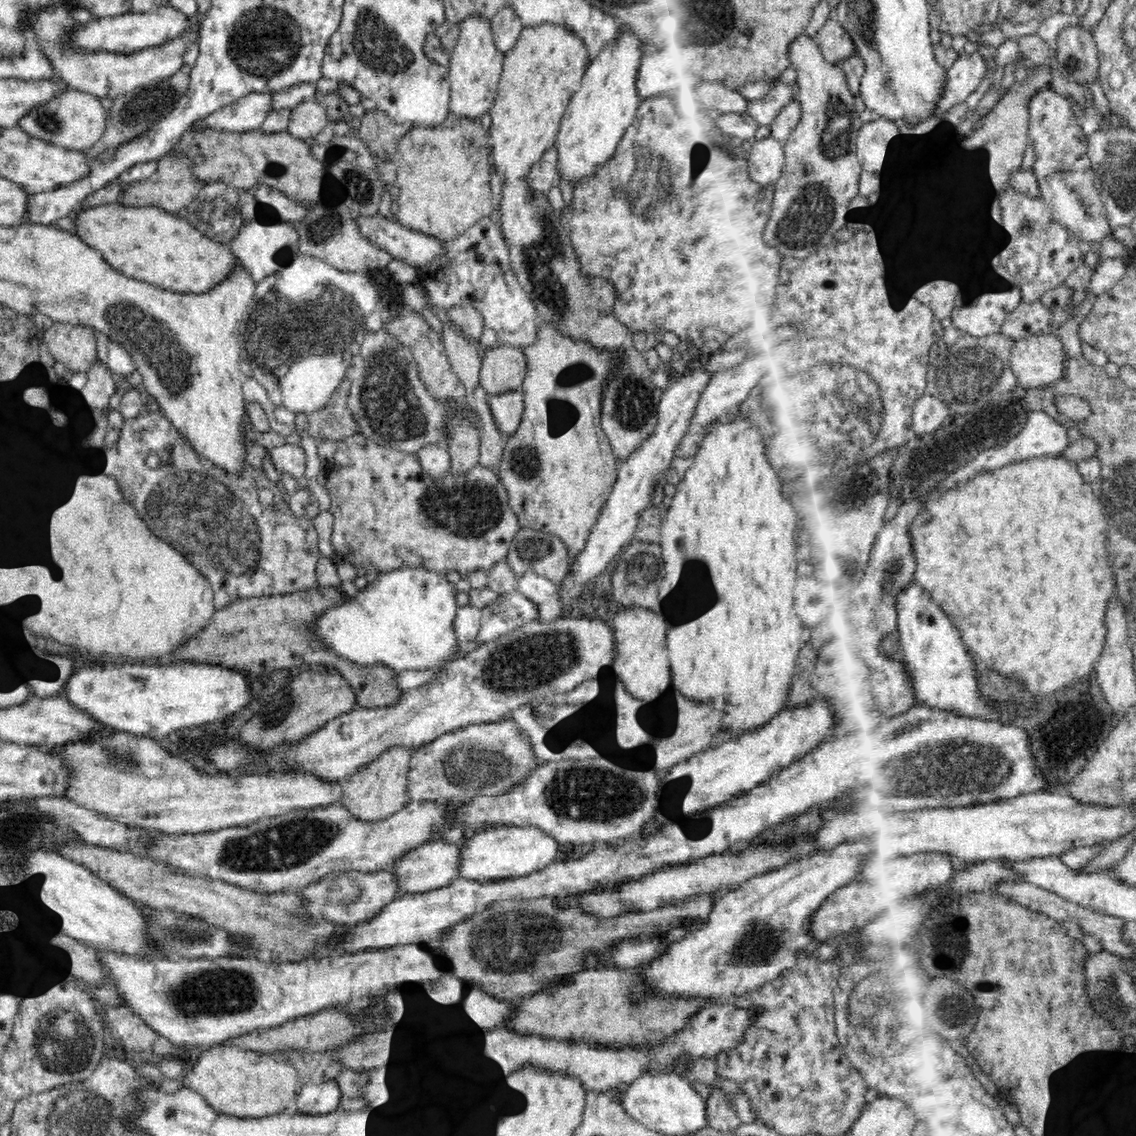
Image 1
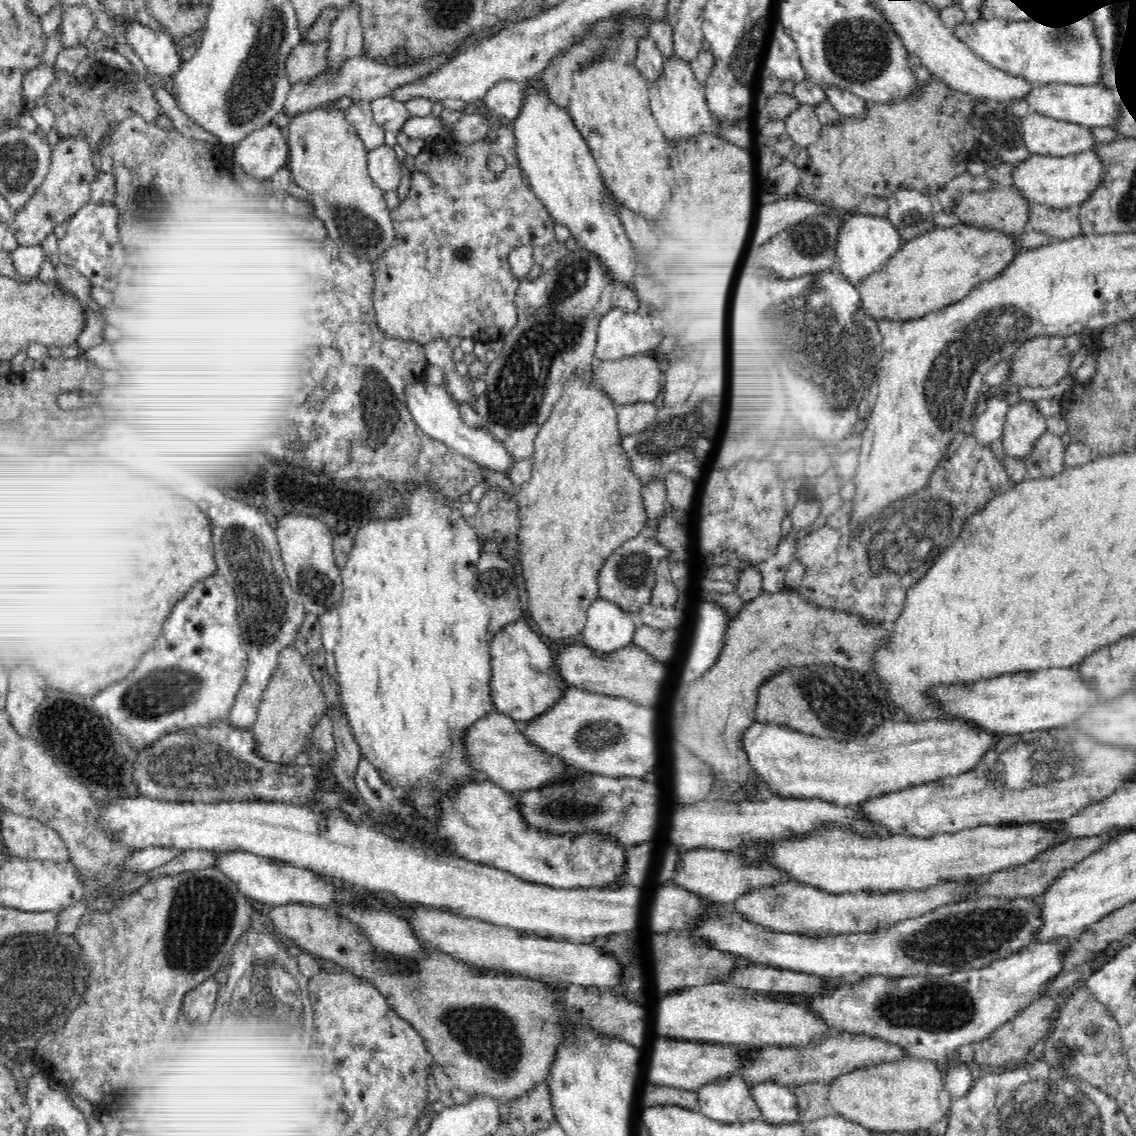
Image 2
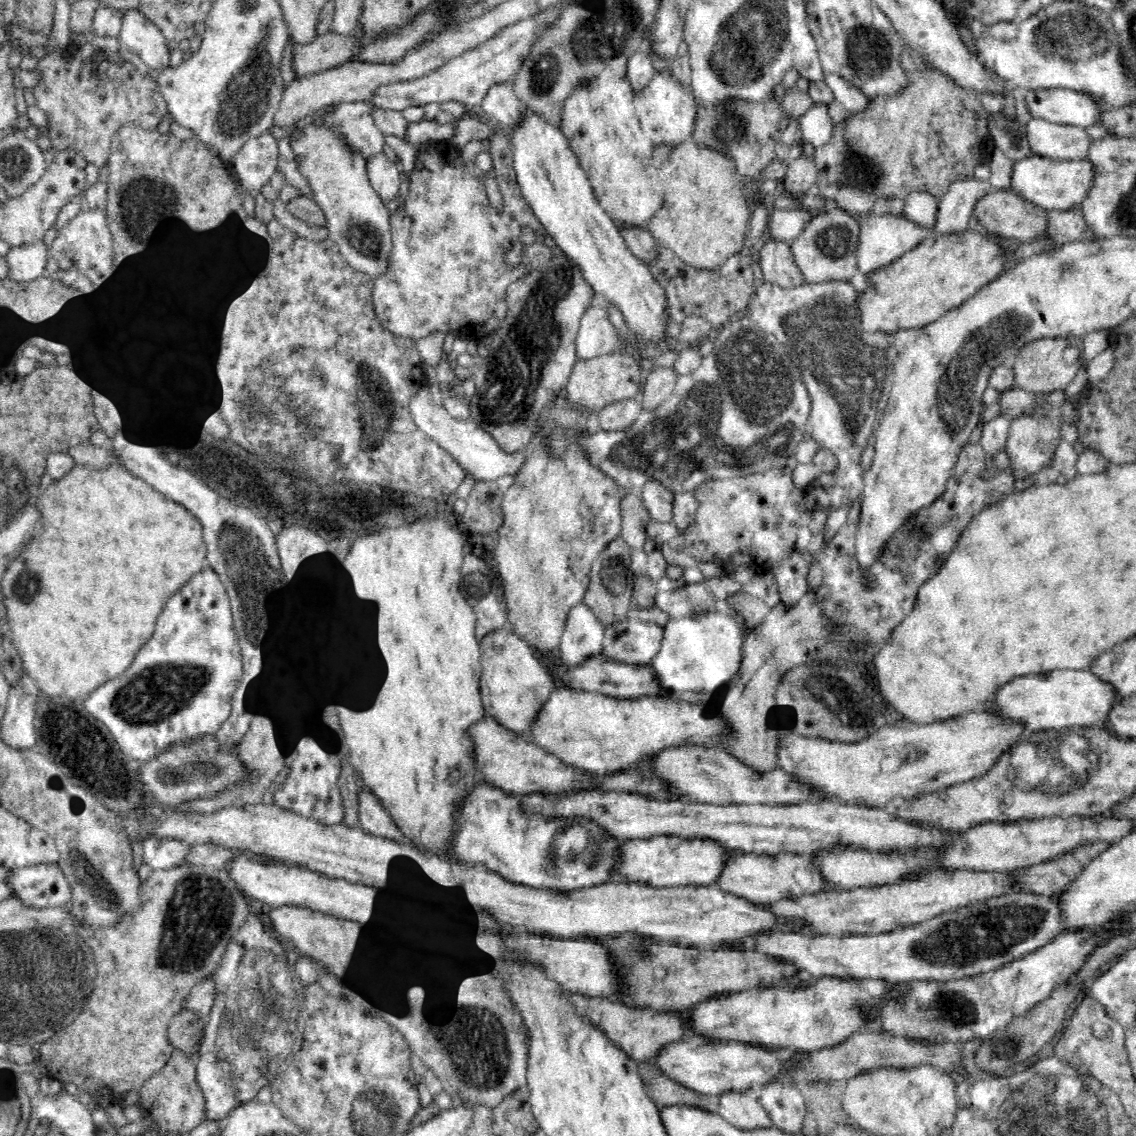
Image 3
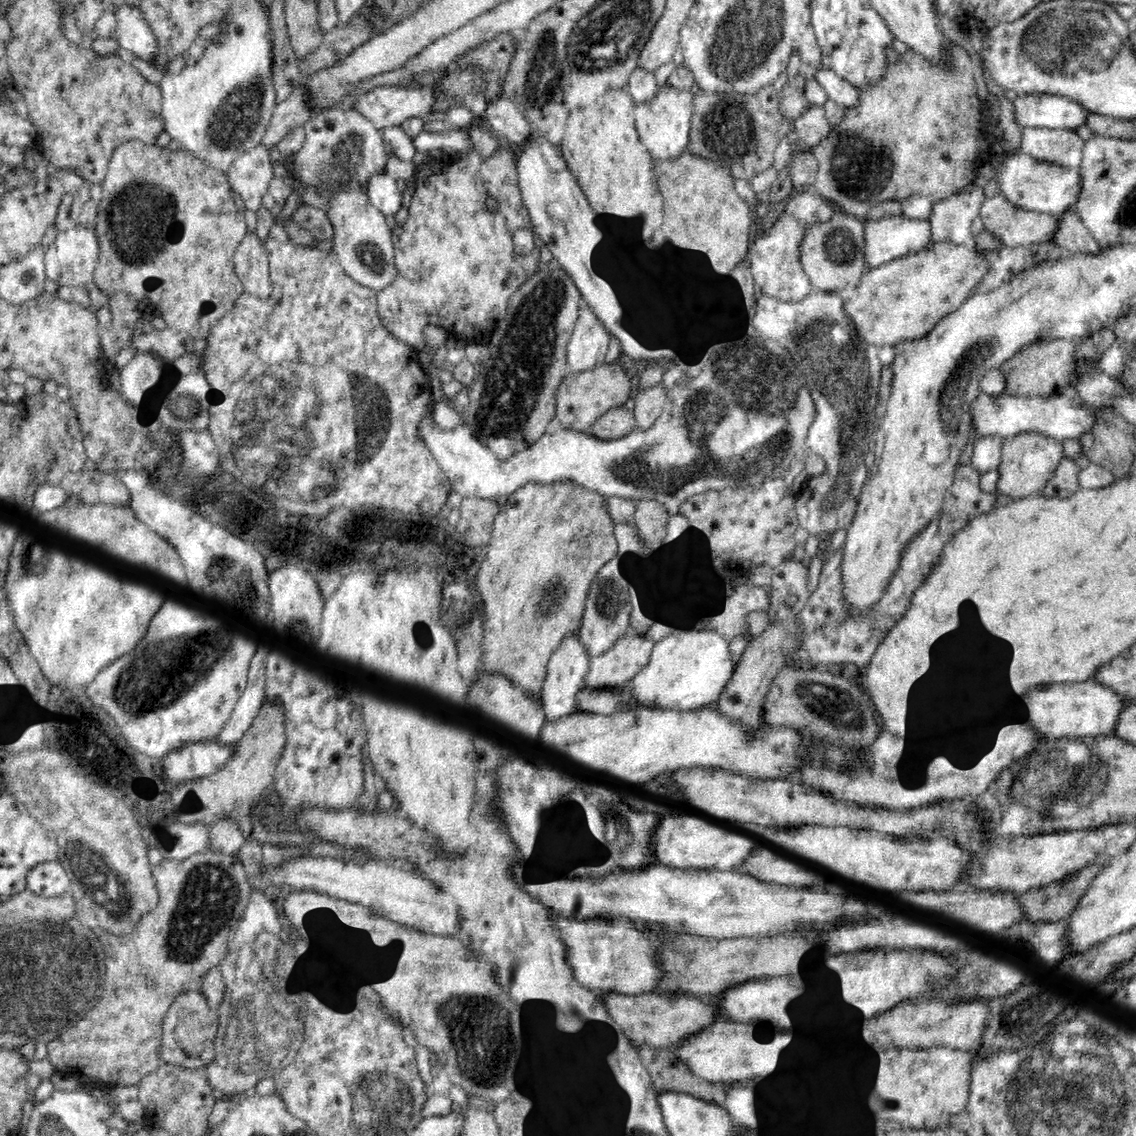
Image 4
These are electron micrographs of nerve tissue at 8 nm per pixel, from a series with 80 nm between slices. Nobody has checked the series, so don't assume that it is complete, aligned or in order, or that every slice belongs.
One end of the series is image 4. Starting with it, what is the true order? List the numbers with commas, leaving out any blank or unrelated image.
4, 3, 2, 1

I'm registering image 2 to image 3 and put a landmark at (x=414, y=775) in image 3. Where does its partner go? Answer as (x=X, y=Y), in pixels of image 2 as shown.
(x=424, y=776)

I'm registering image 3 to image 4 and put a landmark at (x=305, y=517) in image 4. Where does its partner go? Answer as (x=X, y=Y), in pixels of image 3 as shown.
(x=315, y=494)

